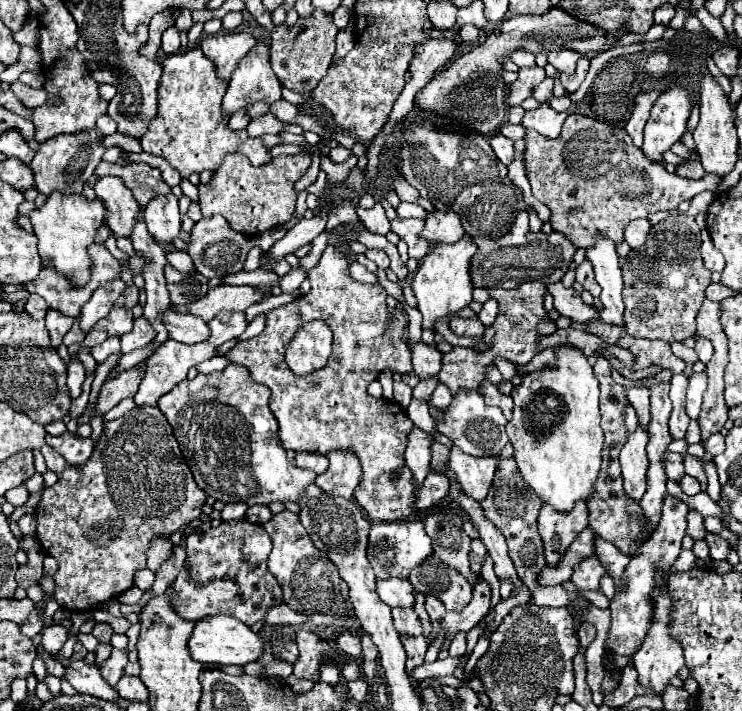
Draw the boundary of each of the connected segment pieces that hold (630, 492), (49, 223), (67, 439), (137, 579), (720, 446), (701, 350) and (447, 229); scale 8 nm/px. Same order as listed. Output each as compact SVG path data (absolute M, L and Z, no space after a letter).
M638 427L638 431L628 433L628 441L620 453L624 493L634 501L640 501L642 495L646 493L646 471L648 471L646 445L648 433Z
M54 191L54 195L48 195L46 203L38 209L34 209L28 217L34 227L34 235L38 237L38 253L44 257L56 271L64 273L66 277L74 279L78 287L90 279L90 259L88 259L88 245L94 243L96 229L102 225L106 215L106 209L102 207L102 201L88 199L86 195L64 195L60 191Z
M62 433L58 437L52 437L48 435L46 437L46 443L58 451L70 465L82 465L86 463L86 459L92 455L92 449L94 449L94 441L92 439L82 439L74 433Z
M148 568L140 569L134 577L134 585L145 591L152 587L155 580L155 573Z
M720 433L710 435L708 439L702 439L702 445L704 445L706 453L710 451L710 455L712 455L712 457L716 457L716 455L720 455L720 453L724 451L724 437L722 437Z
M694 335L694 341L696 341L694 351L698 353L700 361L702 361L702 363L708 363L708 361L710 361L710 357L712 357L712 353L714 353L712 343L710 343L706 337L702 337L702 335Z
M434 209L426 215L426 225L420 233L428 243L454 243L464 235L458 215L450 209Z

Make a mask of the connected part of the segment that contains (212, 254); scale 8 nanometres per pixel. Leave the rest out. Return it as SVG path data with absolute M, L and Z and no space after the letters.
M220 215L210 217L210 219L200 219L192 233L190 233L190 245L186 249L186 253L192 257L196 271L200 271L204 277L212 279L212 277L222 277L222 275L230 275L230 273L238 273L244 267L246 255L253 247L259 247L263 252L268 251L275 242L281 240L287 230L284 226L275 227L260 234L256 237L248 237L240 235L236 231L232 231L232 227L228 225L228 221Z

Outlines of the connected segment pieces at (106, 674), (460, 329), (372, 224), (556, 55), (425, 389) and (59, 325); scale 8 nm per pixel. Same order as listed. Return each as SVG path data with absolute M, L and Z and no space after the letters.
M112 649L112 655L100 665L100 673L108 681L108 685L116 687L126 663L128 663L128 653L122 649Z
M454 317L450 321L450 329L452 333L456 335L464 335L464 337L482 337L482 331L484 331L484 325L478 317L470 317L470 319L460 319L460 317Z
M376 203L372 209L362 209L360 205L356 207L356 213L360 217L360 221L366 225L368 231L372 233L380 233L380 235L386 235L390 231L390 221L388 217L384 215L384 209L380 203Z
M560 49L560 51L550 51L548 53L548 63L552 63L556 67L556 71L562 71L562 73L574 73L576 69L576 61L580 59L582 55L572 51L572 49Z
M431 377L428 379L421 380L419 384L412 390L413 398L426 401L431 397L434 389L438 383L438 377Z
M50 309L50 311L48 311L48 315L44 317L44 323L46 323L46 329L48 329L48 333L50 333L50 341L52 341L52 345L54 345L54 347L58 347L58 345L62 343L64 335L70 331L70 327L72 327L72 323L74 323L74 319L72 319L72 317L62 315L60 311Z

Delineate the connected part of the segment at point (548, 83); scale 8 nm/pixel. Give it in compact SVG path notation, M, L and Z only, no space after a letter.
M546 77L538 87L534 87L532 97L534 97L538 103L548 103L548 101L552 99L552 89L554 89L554 79L552 79L552 77Z

